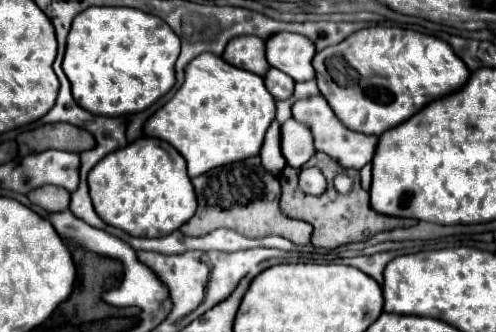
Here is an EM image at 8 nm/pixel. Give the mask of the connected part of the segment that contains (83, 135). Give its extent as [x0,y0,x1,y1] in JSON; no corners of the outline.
[17,122,95,156]

